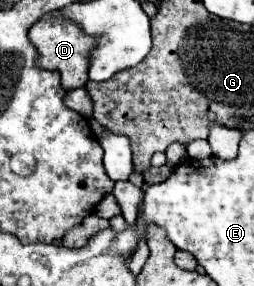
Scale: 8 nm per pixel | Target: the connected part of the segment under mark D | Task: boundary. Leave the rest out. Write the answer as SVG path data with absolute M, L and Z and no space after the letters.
M45 19L45 21L37 21L31 31L28 33L31 43L35 45L39 57L37 57L37 65L41 69L49 69L49 71L61 71L61 85L65 91L77 89L77 87L85 87L85 83L89 81L87 71L89 71L89 51L93 47L93 37L81 33L81 29L77 29L73 23L69 21L53 21L53 19Z

